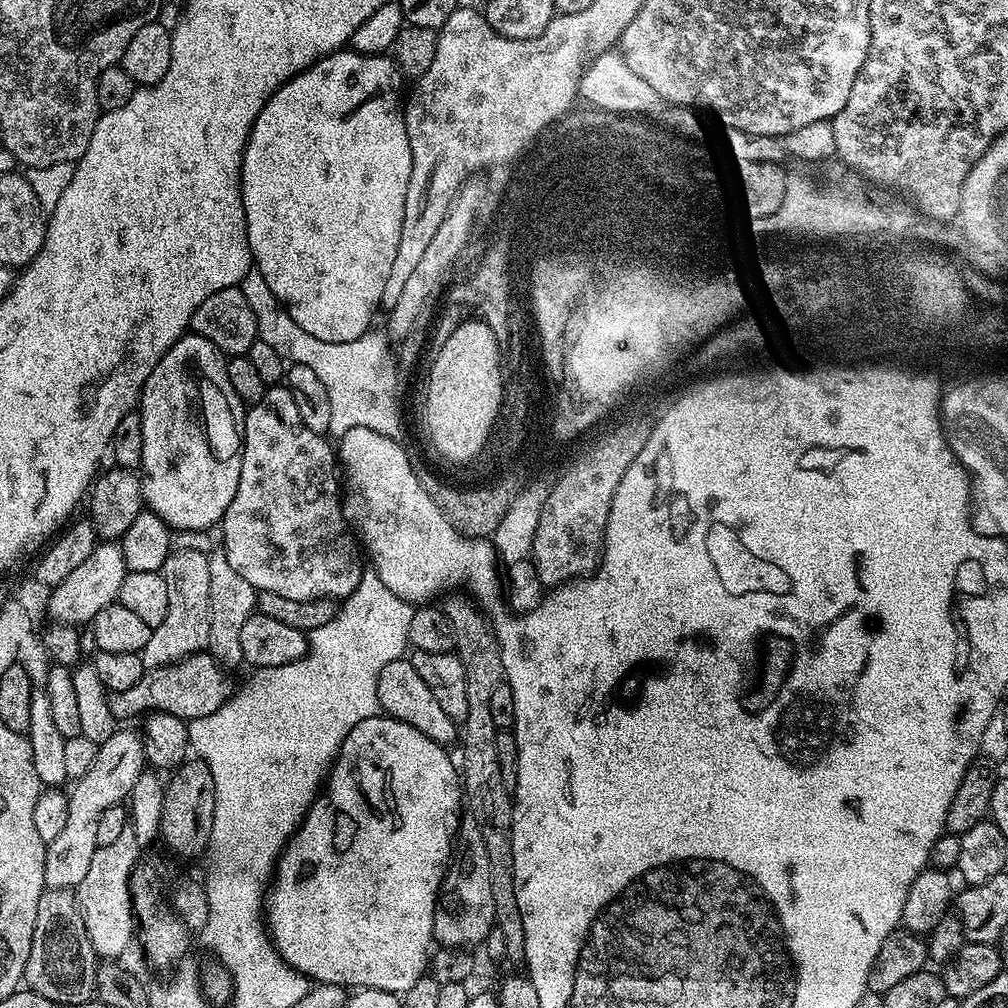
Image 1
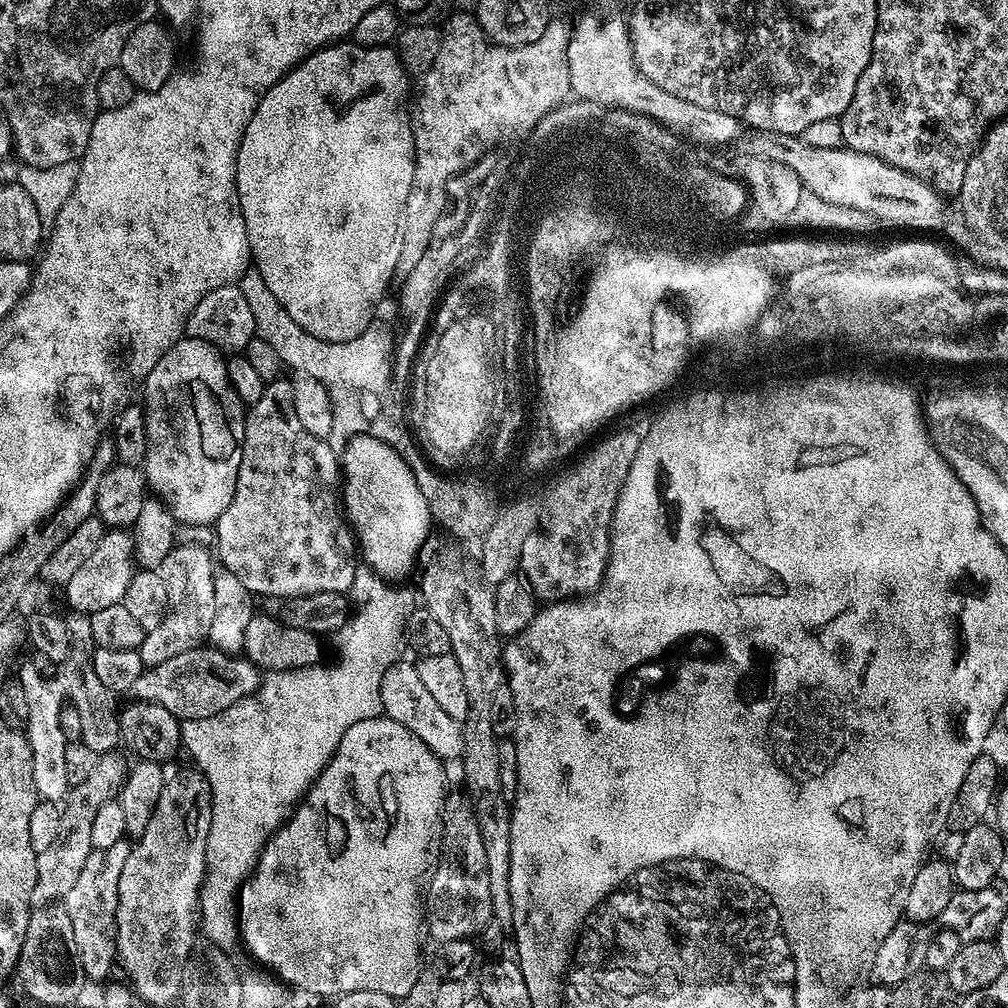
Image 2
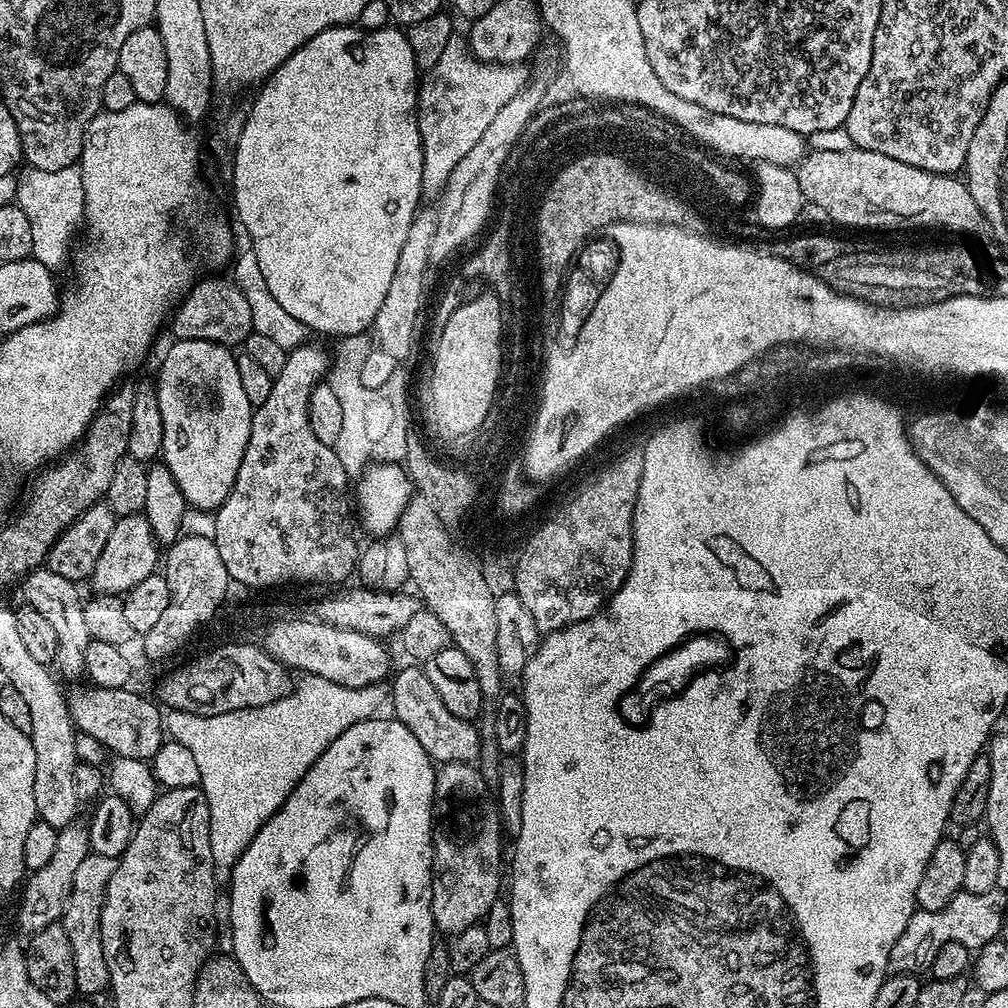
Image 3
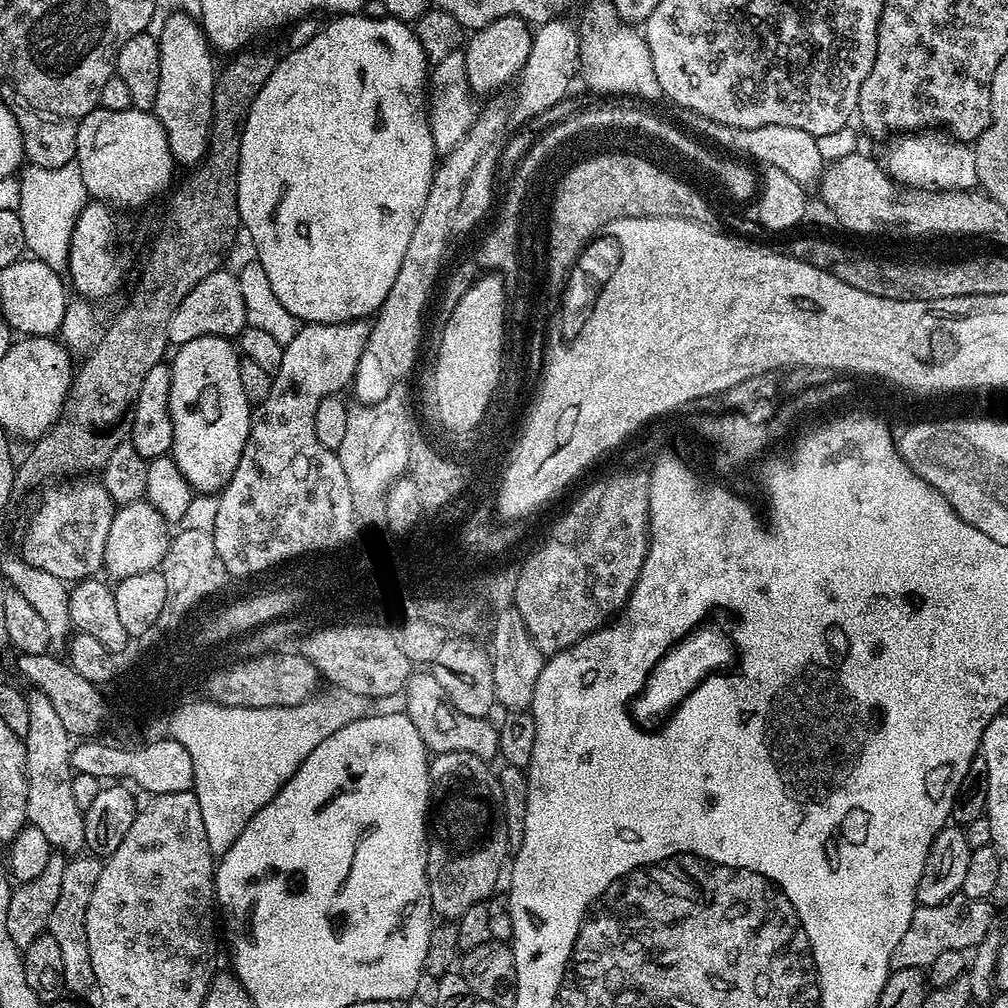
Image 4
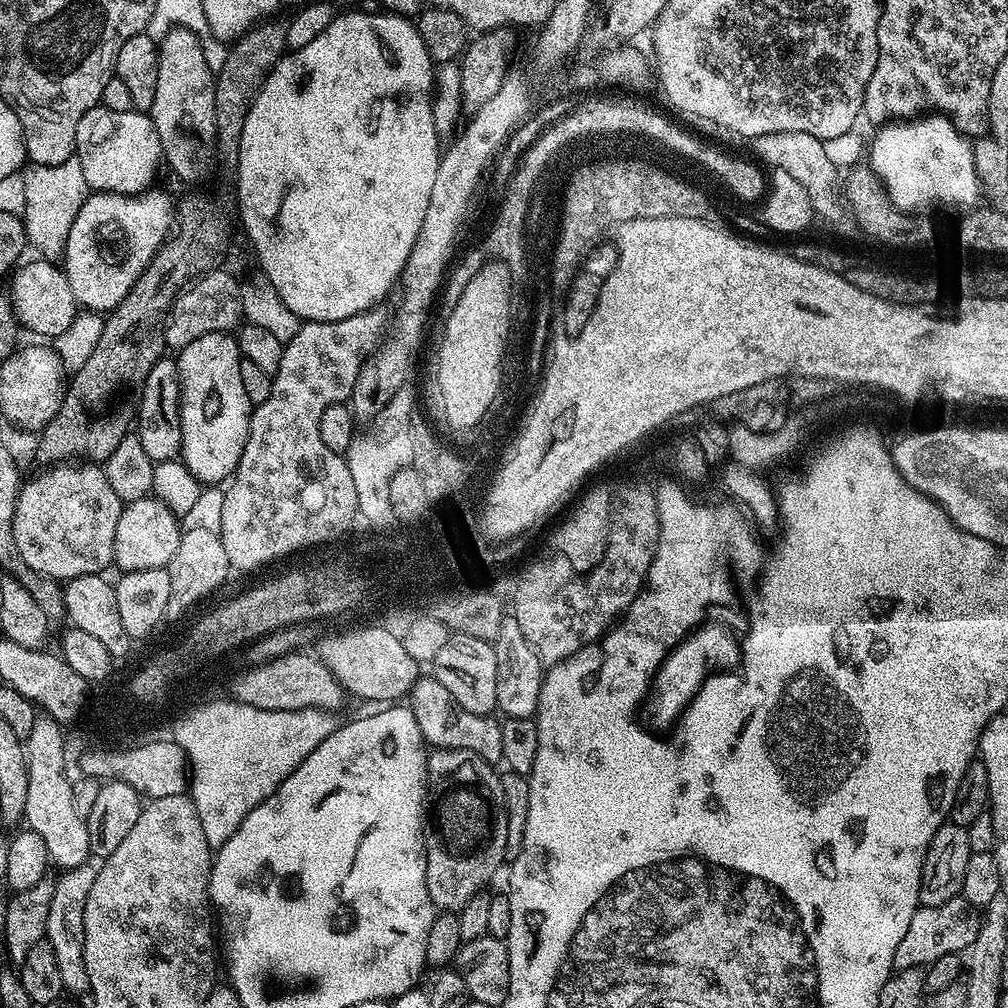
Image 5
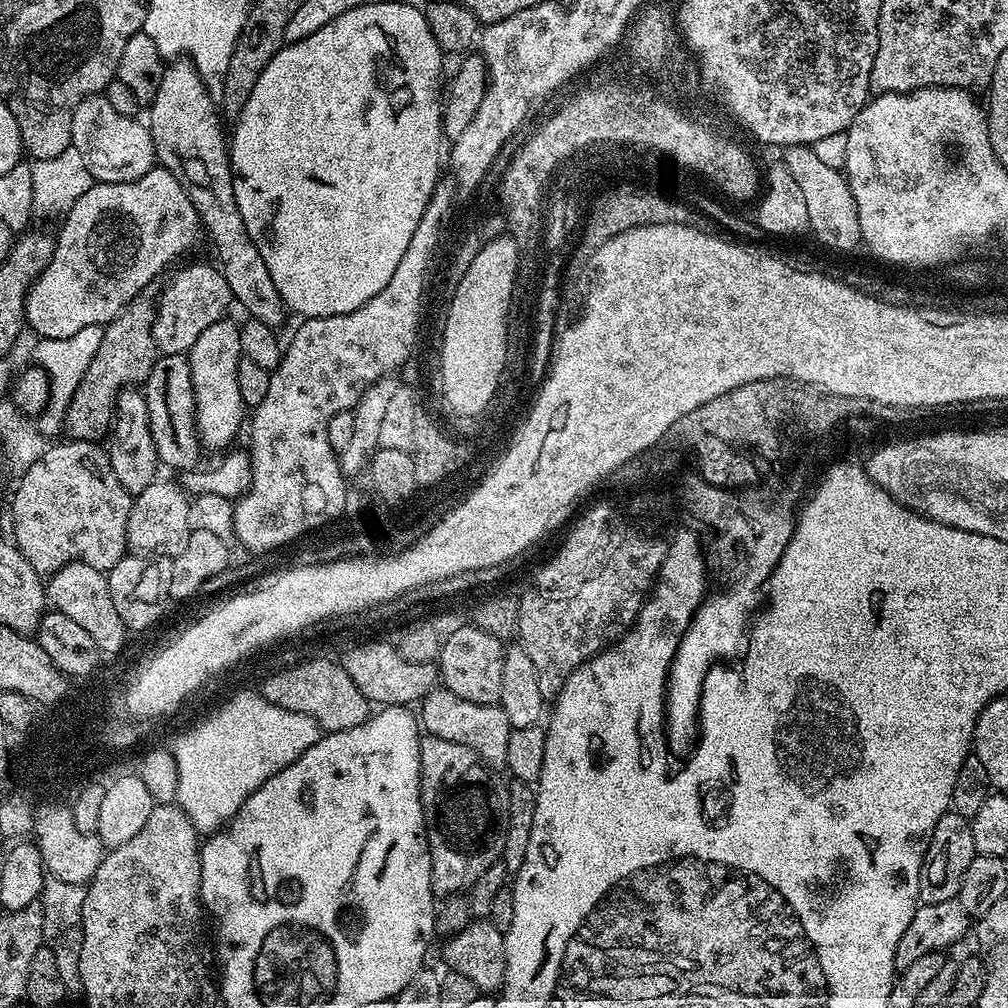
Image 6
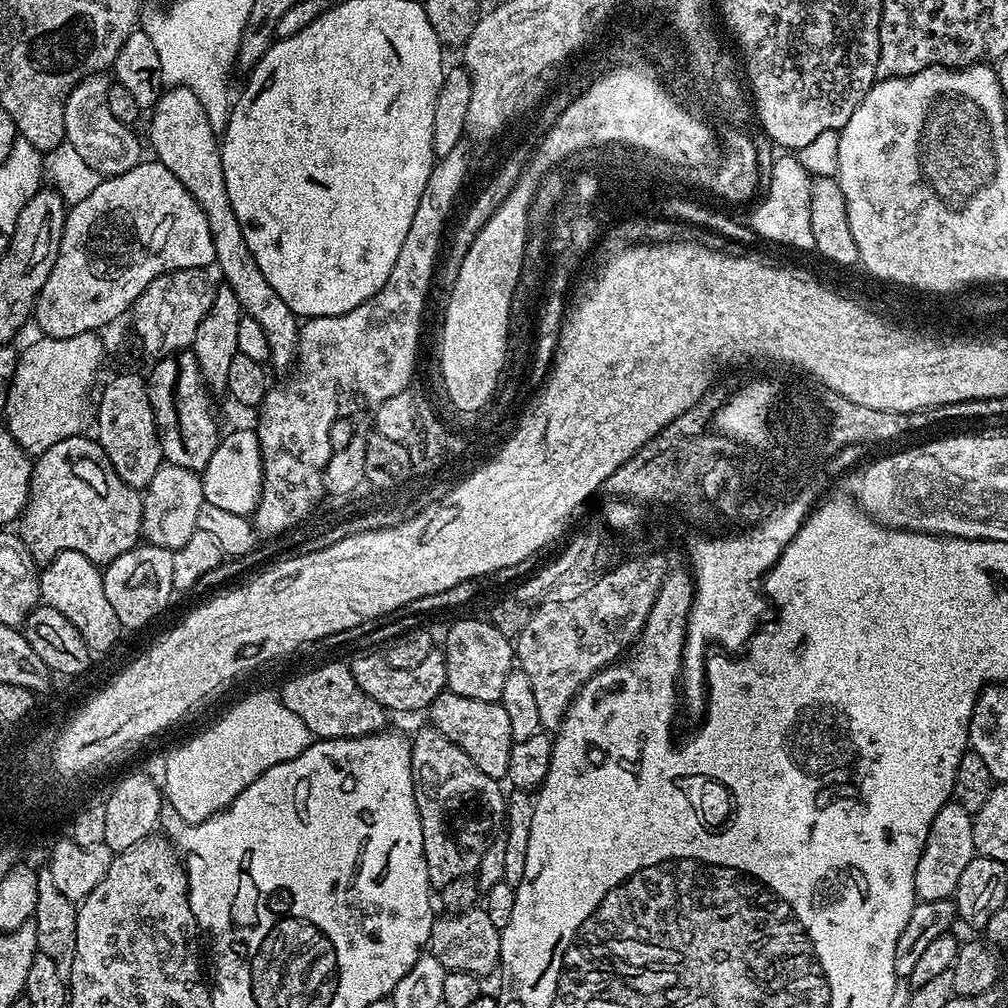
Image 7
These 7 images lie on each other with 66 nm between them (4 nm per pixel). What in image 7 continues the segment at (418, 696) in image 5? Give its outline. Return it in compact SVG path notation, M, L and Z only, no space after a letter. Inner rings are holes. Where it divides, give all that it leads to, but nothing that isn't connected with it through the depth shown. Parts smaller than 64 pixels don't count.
M447 690L438 694L434 702L426 710L431 727L436 728L458 750L470 754L474 766L482 770L482 774L490 774L490 778L503 781L510 766L510 750L513 746L510 717L499 702L478 702L478 698L462 698L462 694L454 694Z

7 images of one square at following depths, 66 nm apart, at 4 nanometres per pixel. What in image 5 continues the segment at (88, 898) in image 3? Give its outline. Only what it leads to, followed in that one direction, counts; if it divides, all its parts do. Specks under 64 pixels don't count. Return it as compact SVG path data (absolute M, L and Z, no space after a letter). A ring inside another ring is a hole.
M90 858L77 868L61 871L60 877L54 880L54 898L50 898L50 918L46 918L46 939L54 950L54 958L58 958L58 974L62 974L65 993L88 992L90 978L86 978L86 962L84 961L84 911L86 897L90 894L90 886L94 886L94 878L98 878L101 861Z

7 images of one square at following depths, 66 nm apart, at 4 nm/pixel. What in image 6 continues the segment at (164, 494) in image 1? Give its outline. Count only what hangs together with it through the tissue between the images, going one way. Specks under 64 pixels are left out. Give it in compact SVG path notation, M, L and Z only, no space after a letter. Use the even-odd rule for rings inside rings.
M207 328L198 334L198 342L186 354L190 366L190 378L194 386L194 402L196 403L196 430L200 434L200 443L205 449L227 449L240 423L245 423L246 409L242 402L242 394L238 394L238 378L236 377L236 360L220 360L220 336L216 330Z

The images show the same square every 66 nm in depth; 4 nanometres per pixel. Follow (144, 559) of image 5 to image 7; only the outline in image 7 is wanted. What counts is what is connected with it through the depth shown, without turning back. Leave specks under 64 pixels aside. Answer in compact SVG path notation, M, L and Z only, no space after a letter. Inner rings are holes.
M169 463L161 466L158 474L154 474L154 478L142 492L144 509L140 531L147 543L175 550L190 542L190 534L197 532L198 512L205 503L201 477L201 473Z

